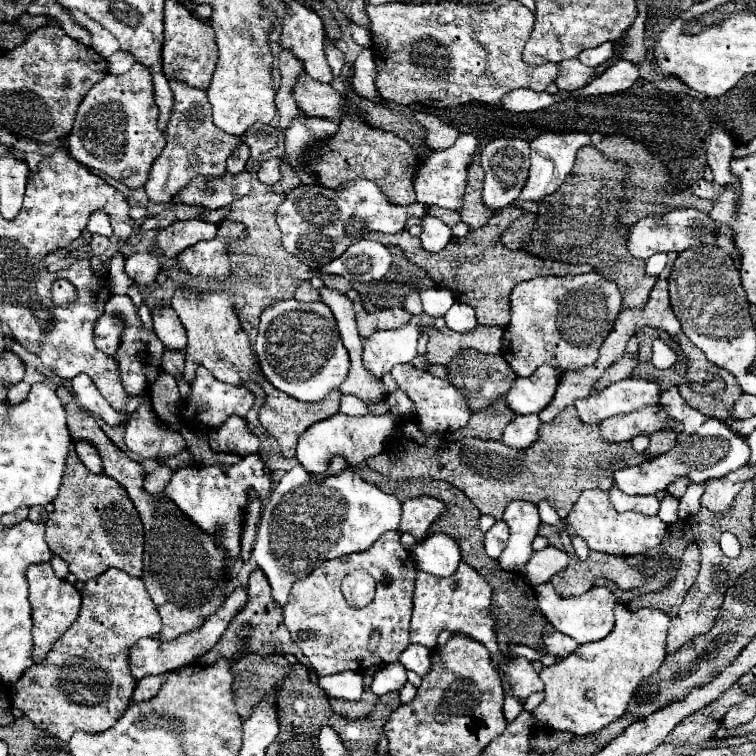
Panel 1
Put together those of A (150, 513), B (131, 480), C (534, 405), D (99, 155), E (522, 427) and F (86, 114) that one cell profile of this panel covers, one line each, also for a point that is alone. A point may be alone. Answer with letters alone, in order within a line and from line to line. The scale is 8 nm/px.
A B
C
D F
E

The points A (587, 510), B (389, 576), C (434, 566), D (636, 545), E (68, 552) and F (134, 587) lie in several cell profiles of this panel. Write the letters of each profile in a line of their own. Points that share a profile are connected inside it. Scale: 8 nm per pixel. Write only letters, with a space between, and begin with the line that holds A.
A D
B
C
E
F

